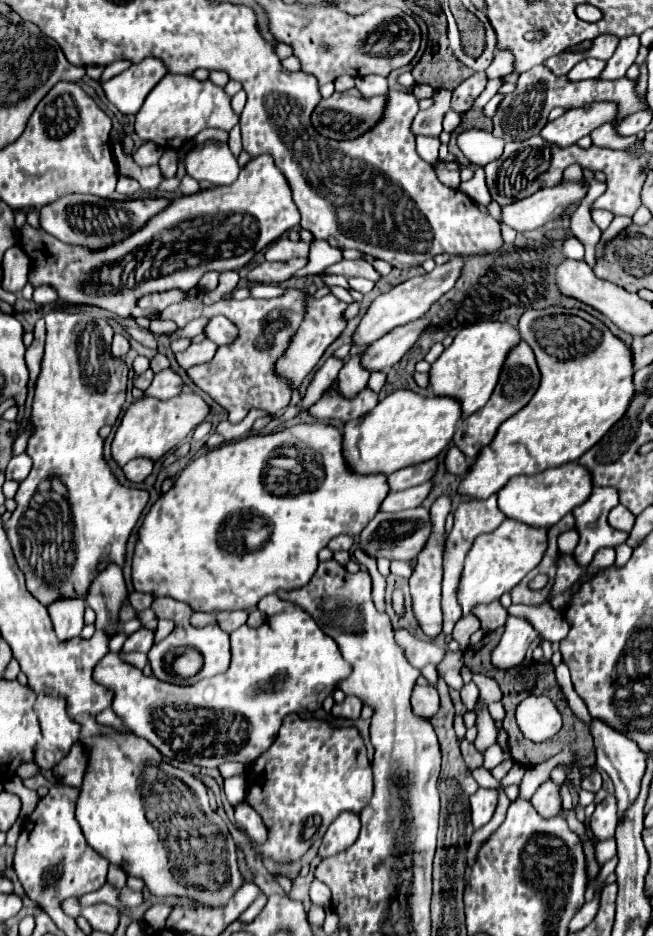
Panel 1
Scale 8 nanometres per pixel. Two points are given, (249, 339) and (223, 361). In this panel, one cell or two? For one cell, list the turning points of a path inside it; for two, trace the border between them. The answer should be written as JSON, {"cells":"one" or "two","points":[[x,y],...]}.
{"cells":"one","points":[[238,353]]}

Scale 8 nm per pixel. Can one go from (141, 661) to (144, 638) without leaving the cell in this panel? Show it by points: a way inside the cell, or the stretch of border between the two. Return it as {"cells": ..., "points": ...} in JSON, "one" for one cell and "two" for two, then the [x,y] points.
{"cells":"two","points":[[123,653],[147,653]]}

